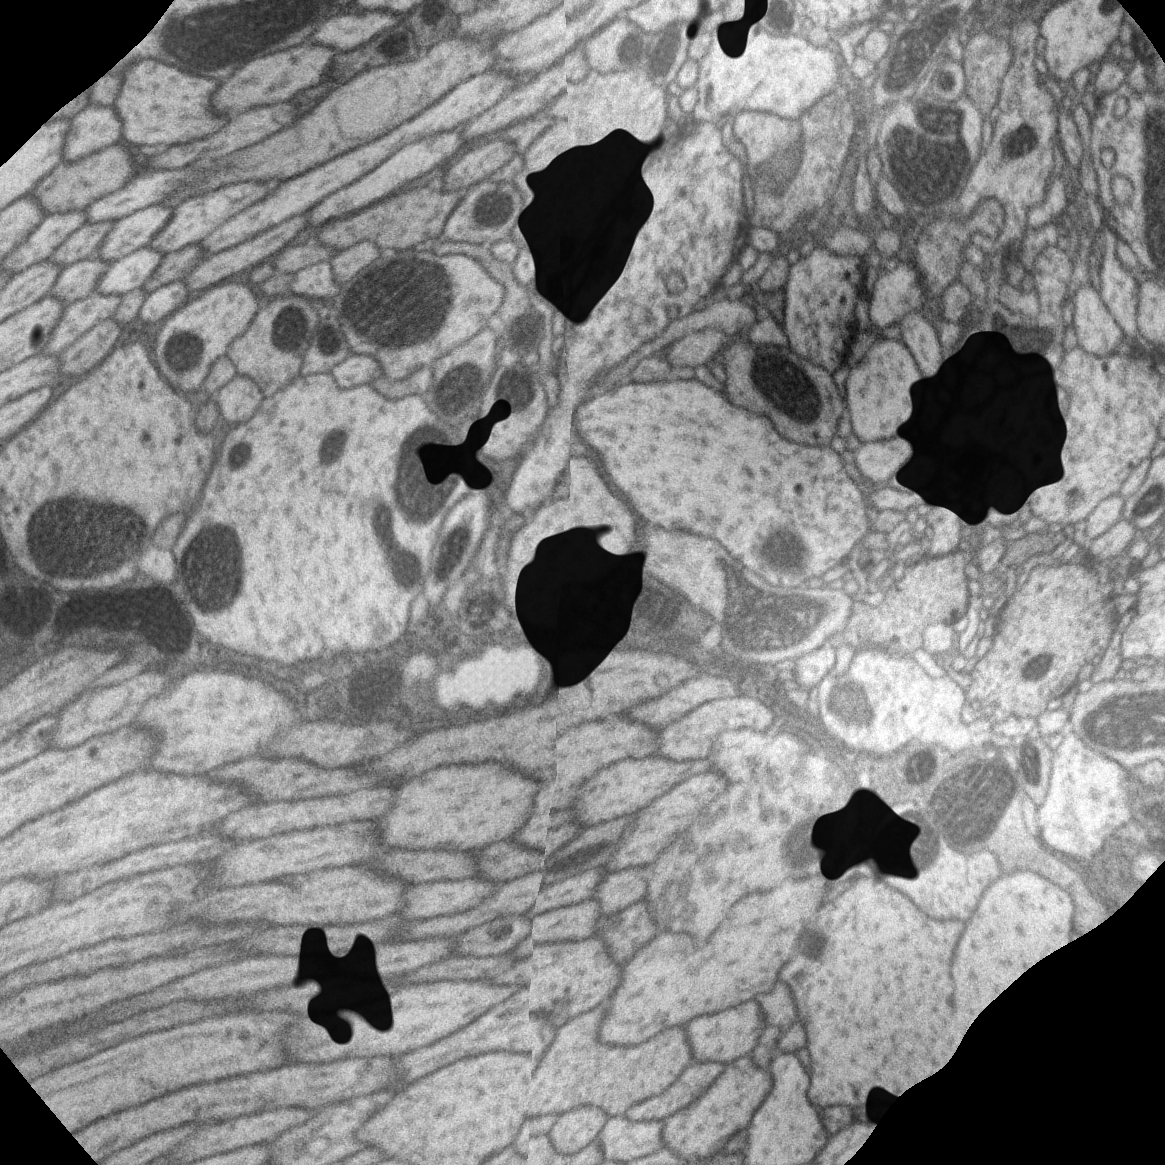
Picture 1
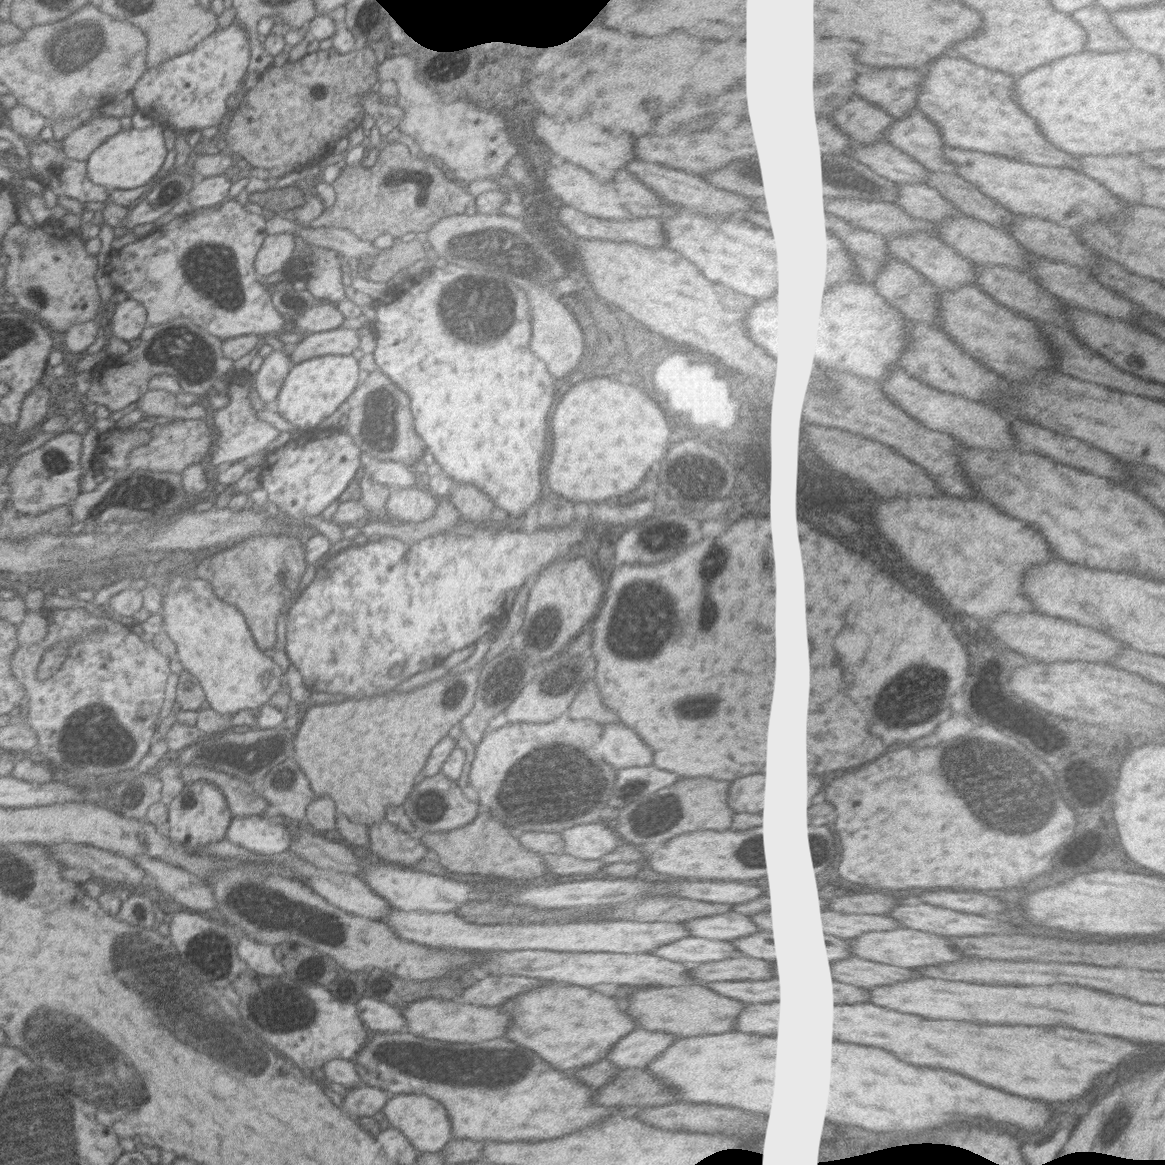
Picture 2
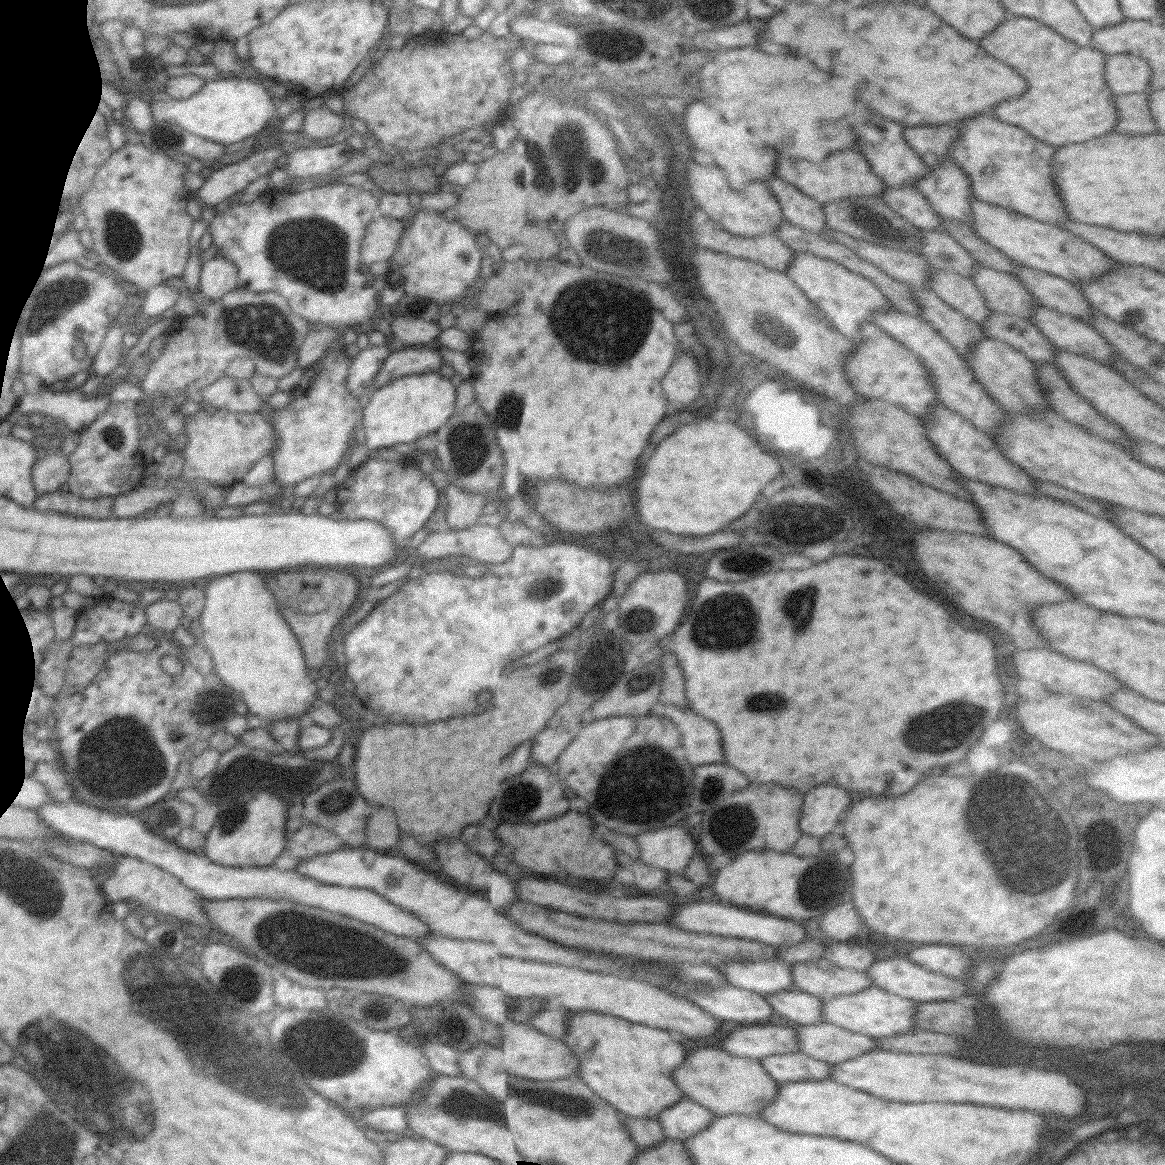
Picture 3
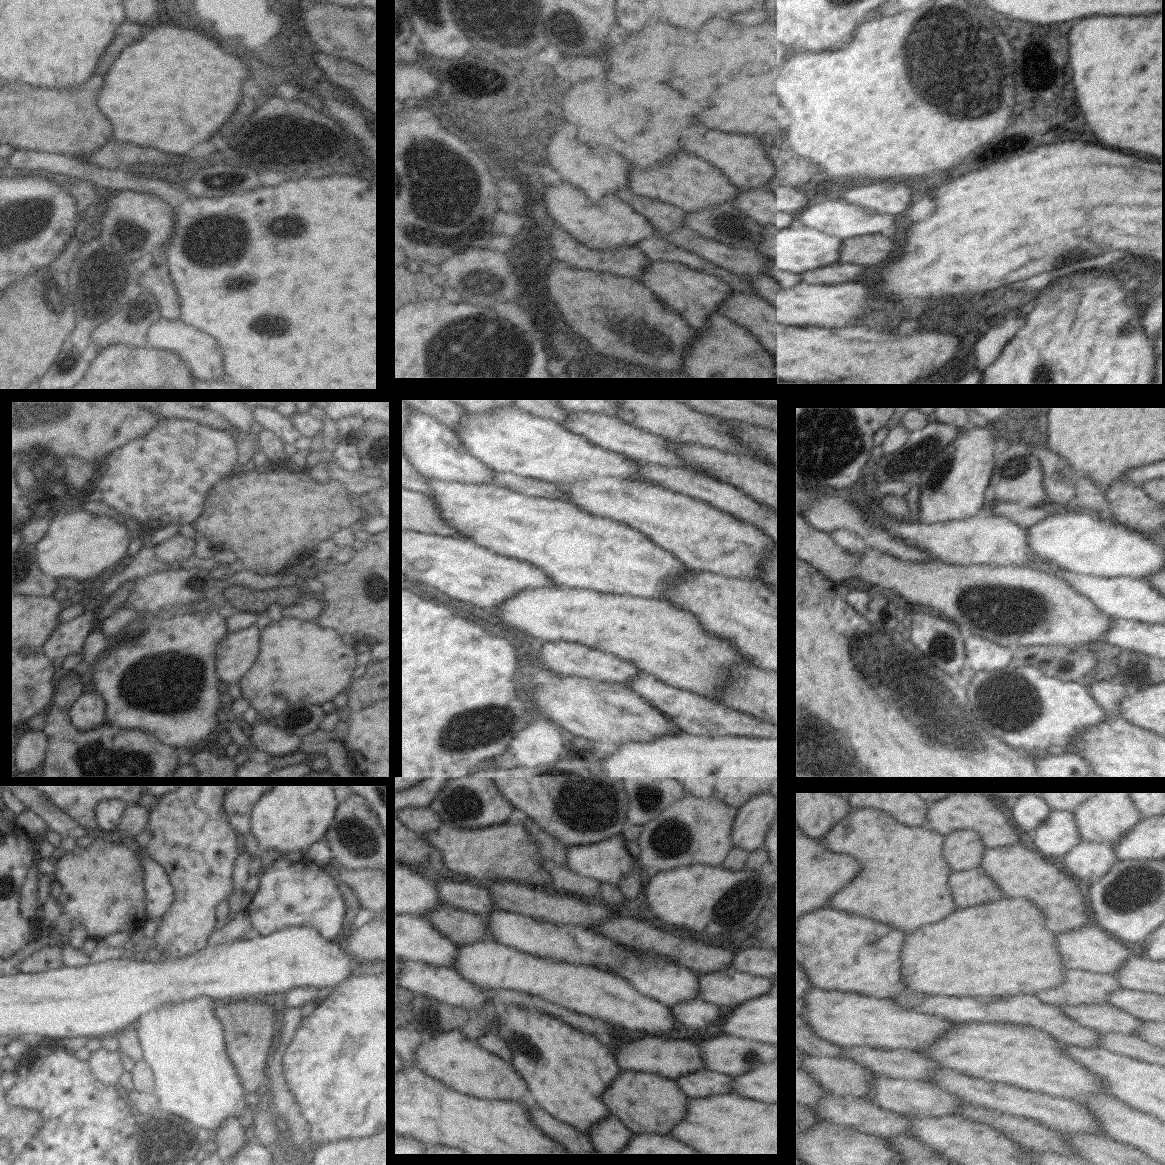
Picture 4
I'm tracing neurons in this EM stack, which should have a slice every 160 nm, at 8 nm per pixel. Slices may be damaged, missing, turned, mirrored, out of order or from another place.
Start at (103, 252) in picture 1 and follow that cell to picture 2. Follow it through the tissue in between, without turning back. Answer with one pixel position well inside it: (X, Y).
(694, 950)

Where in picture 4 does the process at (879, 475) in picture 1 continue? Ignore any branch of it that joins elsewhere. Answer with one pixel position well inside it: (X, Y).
(240, 801)

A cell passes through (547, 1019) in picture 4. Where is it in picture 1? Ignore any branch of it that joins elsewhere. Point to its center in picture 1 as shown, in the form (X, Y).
(158, 105)

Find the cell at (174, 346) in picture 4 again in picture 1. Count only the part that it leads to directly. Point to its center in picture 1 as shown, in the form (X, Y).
(356, 370)

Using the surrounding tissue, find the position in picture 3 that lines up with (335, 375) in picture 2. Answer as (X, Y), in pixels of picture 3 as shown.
(433, 399)

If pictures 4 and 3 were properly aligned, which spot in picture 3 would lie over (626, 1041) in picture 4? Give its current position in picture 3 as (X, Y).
(687, 1019)

